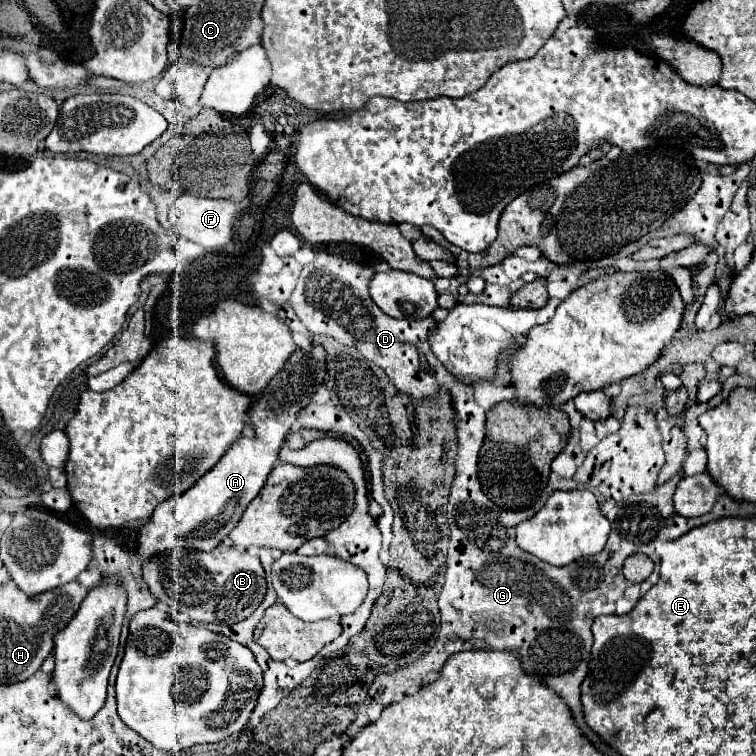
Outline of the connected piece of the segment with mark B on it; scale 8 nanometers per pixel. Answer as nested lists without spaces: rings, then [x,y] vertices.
[[[219,543],[213,551],[177,549],[157,553],[143,563],[143,581],[173,611],[191,613],[199,623],[233,625],[247,619],[265,597],[265,571],[257,555]]]

